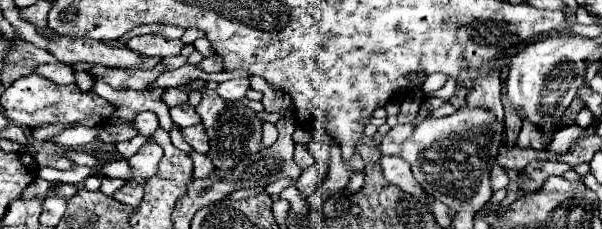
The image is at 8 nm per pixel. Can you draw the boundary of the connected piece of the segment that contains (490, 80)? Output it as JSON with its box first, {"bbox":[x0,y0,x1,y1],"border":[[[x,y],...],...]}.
{"bbox":[466,72,504,122],"border":[[[488,72],[486,76],[478,76],[478,80],[474,80],[472,92],[466,96],[466,106],[468,108],[486,108],[496,116],[498,122],[504,122],[500,88],[502,88],[502,82],[500,82],[498,72]]]}

